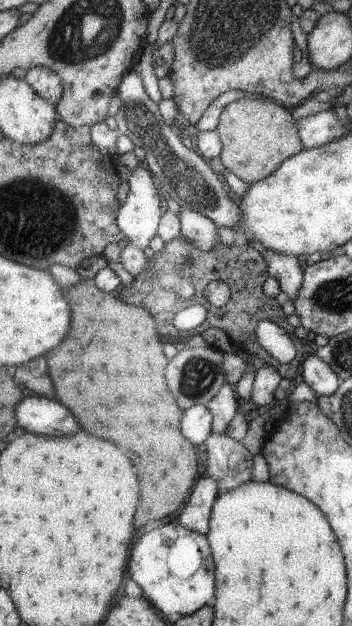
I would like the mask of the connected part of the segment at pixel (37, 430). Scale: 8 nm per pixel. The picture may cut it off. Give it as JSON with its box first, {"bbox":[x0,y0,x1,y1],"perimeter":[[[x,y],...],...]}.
{"bbox":[16,395,80,437],"perimeter":[[[37,395],[24,398],[17,406],[16,414],[19,426],[28,433],[63,437],[80,430],[76,414],[50,397]]]}

